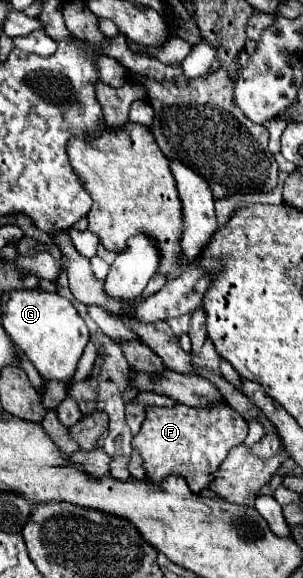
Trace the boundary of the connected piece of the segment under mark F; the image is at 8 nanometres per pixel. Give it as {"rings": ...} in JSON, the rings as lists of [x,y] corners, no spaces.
{"rings":[[[177,403],[171,409],[147,407],[141,431],[133,437],[131,445],[139,451],[143,469],[155,485],[161,485],[167,475],[179,475],[187,481],[193,493],[201,493],[211,483],[213,473],[219,469],[227,453],[241,445],[245,437],[247,421],[229,405],[219,403],[213,409],[195,409]]]}

